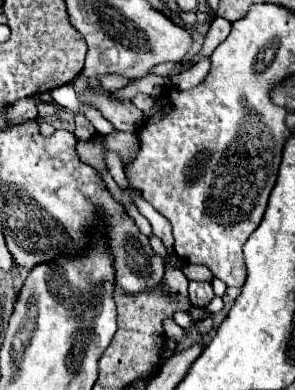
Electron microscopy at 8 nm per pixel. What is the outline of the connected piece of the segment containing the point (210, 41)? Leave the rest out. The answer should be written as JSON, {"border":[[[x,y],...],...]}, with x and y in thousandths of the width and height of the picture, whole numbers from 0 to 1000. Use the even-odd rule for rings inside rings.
{"border":[[[742,41],[722,49],[722,54],[715,54],[708,79],[695,92],[681,131],[661,144],[661,149],[644,156],[644,162],[620,162],[607,187],[644,177],[654,167],[685,151],[712,149],[736,118],[749,113],[780,87],[783,74],[786,59],[766,49]]]}

